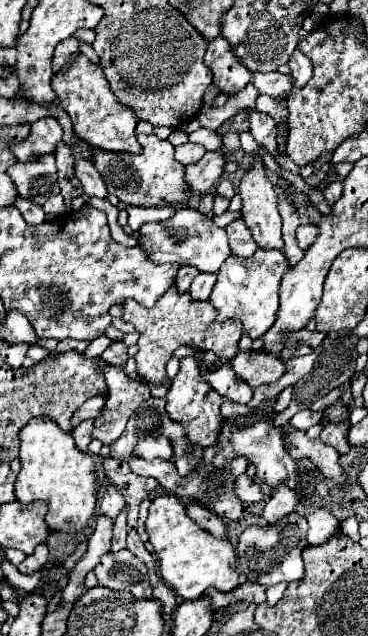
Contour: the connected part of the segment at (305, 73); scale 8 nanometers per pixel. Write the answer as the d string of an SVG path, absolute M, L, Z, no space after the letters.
M295 50L293 54L291 54L291 60L289 60L289 68L291 68L291 80L295 80L295 88L291 88L291 92L287 92L287 96L277 96L275 100L277 102L283 102L283 100L287 100L295 90L299 90L299 88L303 88L303 84L307 84L307 80L313 76L313 66L311 66L311 60L305 56L305 54L301 54L299 50Z

